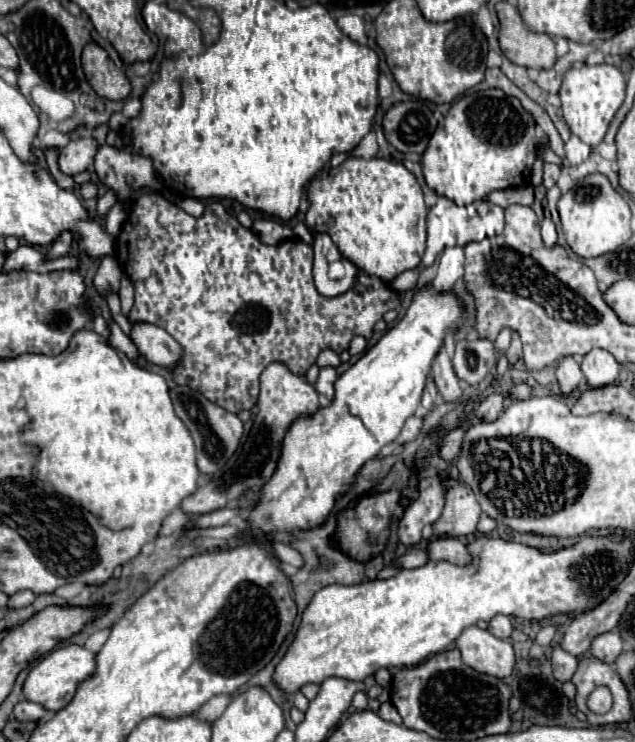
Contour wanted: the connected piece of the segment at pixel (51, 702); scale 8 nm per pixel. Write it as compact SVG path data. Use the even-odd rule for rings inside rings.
M82 645L60 647L52 653L48 653L36 667L32 667L32 671L28 673L26 683L24 683L24 697L28 701L44 705L46 709L60 711L62 707L66 707L72 701L72 697L76 695L76 687L82 681L86 681L88 677L92 677L94 671L96 671L96 653L88 651Z

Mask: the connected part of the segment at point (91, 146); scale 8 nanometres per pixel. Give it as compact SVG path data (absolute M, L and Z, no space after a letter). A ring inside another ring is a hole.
M94 137L70 139L70 143L60 149L60 159L58 159L60 169L66 175L76 175L76 173L88 171L94 163L96 149L98 149L98 143Z

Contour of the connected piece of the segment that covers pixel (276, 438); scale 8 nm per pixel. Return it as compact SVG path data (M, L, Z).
M274 361L270 363L262 375L260 375L260 397L258 397L258 415L254 421L254 427L250 431L250 441L244 443L240 457L234 463L234 469L230 475L220 475L210 479L206 485L198 487L198 491L190 497L186 497L180 503L180 509L186 515L202 515L210 513L216 509L222 509L230 499L238 499L246 489L260 489L274 473L278 457L280 457L280 447L282 447L282 437L286 435L290 423L304 415L304 413L314 413L318 409L318 393L314 385L306 381L306 377L300 377L292 373L284 363Z

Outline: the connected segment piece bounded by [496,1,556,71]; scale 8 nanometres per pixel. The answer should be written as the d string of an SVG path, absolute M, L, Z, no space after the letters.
M508 1L496 3L496 13L500 19L500 49L512 63L538 71L554 67L556 47L550 35L530 31L518 9Z

